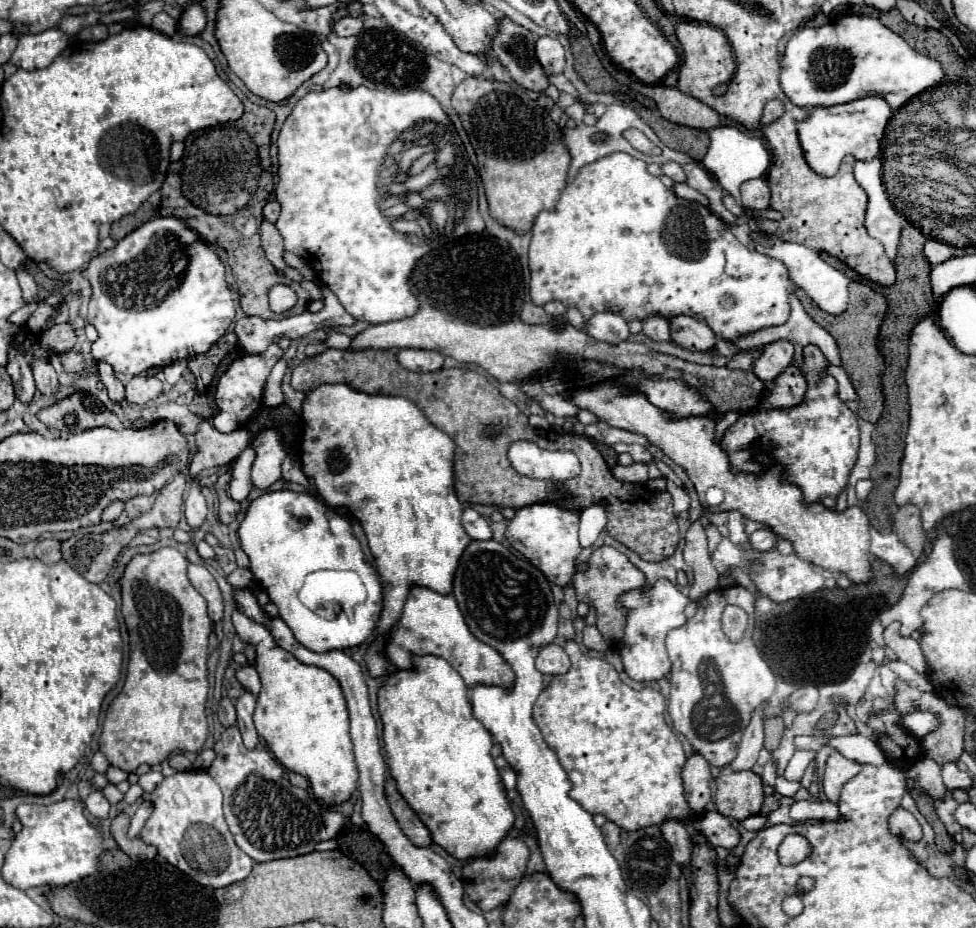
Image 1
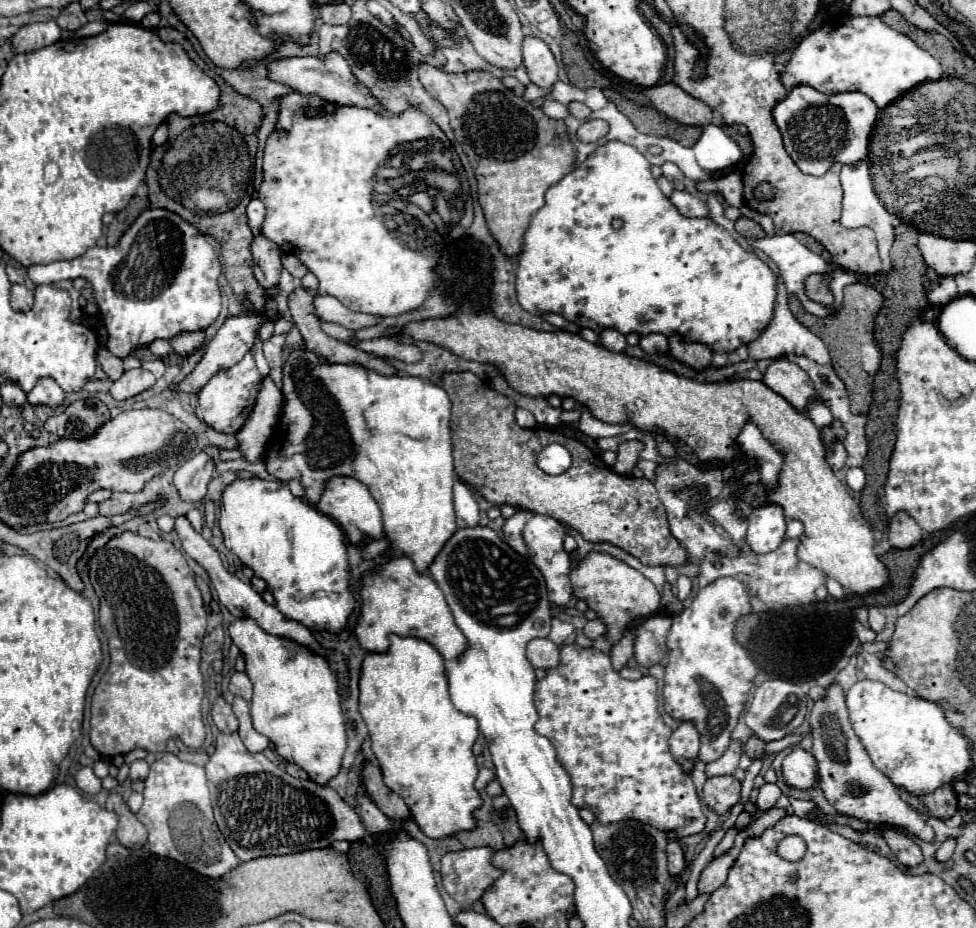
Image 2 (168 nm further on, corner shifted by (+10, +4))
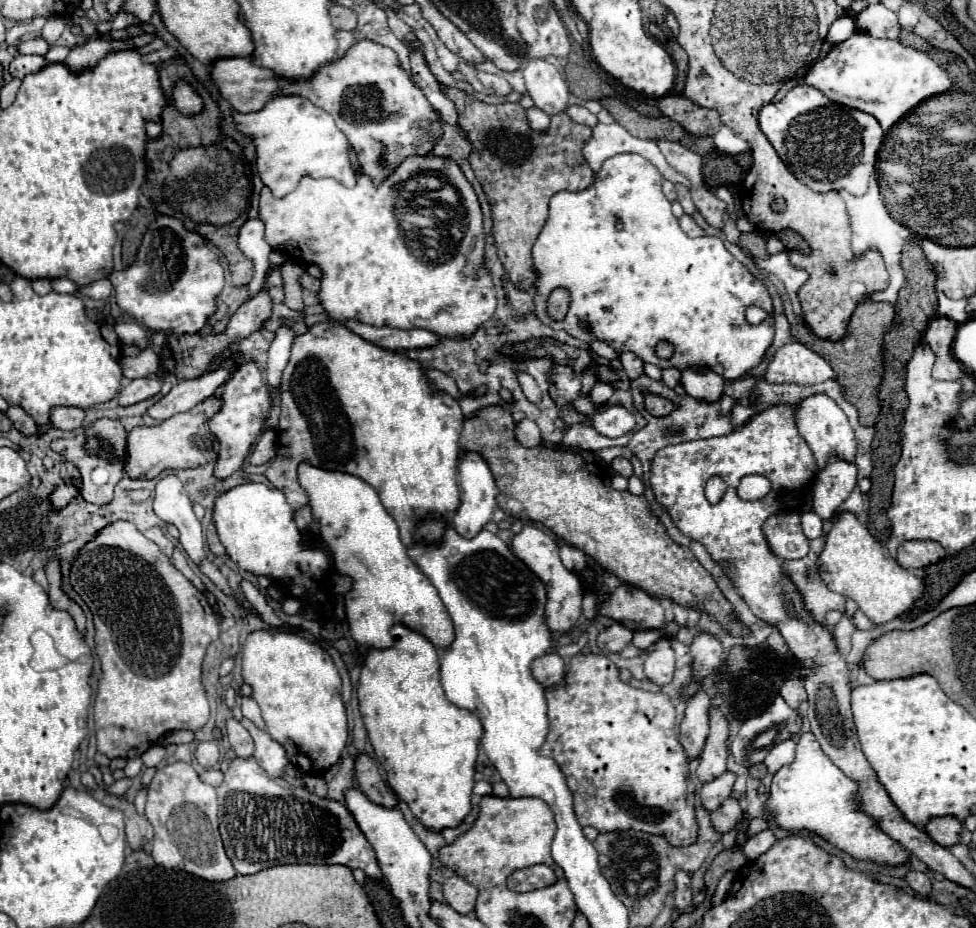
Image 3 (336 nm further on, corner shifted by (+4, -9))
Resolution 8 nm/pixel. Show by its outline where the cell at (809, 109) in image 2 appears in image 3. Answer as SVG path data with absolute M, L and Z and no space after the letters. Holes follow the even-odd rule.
M795 86L793 90L787 92L787 96L781 102L761 108L759 126L761 126L763 134L769 138L769 142L773 144L773 148L777 150L779 158L795 174L795 178L801 180L811 190L815 190L815 192L847 190L855 196L865 194L869 178L875 172L875 160L877 160L879 146L883 142L883 130L875 116L835 104L835 102L827 100L817 88Z

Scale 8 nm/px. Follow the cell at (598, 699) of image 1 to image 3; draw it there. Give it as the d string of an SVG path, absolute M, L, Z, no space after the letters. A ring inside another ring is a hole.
M577 654L569 662L569 670L565 674L563 684L547 688L545 698L547 698L547 716L549 716L551 728L549 728L549 734L547 734L547 740L545 740L545 746L541 748L541 752L545 756L551 756L559 764L561 772L565 774L569 790L573 792L573 798L575 798L575 816L577 816L581 826L593 826L601 834L613 832L613 830L647 832L647 834L663 836L671 846L689 846L697 840L699 824L695 818L695 808L691 804L687 804L687 776L689 776L687 756L685 756L683 746L679 744L679 738L675 734L675 715L679 715L679 712L677 712L675 704L671 702L671 698L663 690L656 693L647 692L647 690L639 690L639 688L633 688L633 686L621 682L619 668L605 654Z

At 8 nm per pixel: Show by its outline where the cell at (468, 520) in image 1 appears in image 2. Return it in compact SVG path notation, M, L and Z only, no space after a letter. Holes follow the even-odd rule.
M457 481L453 491L455 491L457 527L475 527L475 525L479 525L479 505L477 505L473 487L465 481Z

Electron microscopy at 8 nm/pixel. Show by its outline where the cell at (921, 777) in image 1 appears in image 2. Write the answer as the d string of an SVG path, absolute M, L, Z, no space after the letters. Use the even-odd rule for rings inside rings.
M951 785L949 787L939 787L937 791L921 795L921 797L915 797L915 795L907 793L905 789L899 789L899 793L901 793L903 801L907 801L919 813L927 813L929 817L935 817L935 819L949 819L959 809L957 807L957 793Z

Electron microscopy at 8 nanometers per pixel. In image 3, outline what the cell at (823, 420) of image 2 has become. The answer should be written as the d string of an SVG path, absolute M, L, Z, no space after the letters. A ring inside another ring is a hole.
M831 456L815 474L813 482L813 512L823 520L831 520L839 510L841 502L857 486L857 464L847 462L839 456Z

